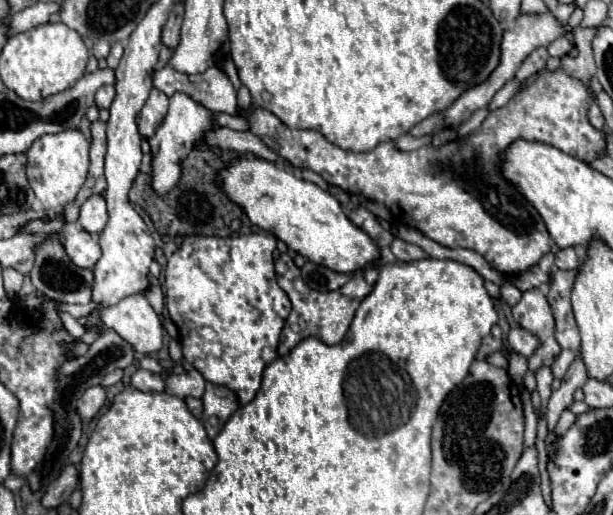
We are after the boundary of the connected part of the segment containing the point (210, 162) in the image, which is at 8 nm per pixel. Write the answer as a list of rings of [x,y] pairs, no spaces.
[[[197,145],[189,153],[189,157],[181,163],[181,167],[183,167],[181,181],[177,183],[177,187],[173,191],[169,191],[163,197],[155,195],[153,187],[149,185],[151,177],[139,173],[131,187],[129,201],[149,213],[159,235],[171,235],[171,237],[177,237],[177,235],[179,237],[185,237],[185,235],[207,235],[207,237],[209,235],[221,235],[221,237],[229,235],[231,221],[239,219],[243,215],[243,211],[227,199],[227,195],[219,189],[219,185],[215,181],[217,171],[223,169],[225,163],[209,147]]]

